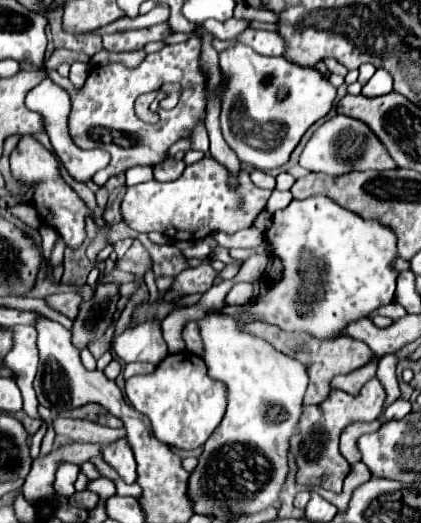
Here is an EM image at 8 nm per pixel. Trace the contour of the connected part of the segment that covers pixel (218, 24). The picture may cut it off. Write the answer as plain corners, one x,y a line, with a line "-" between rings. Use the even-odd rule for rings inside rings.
229,19
229,21
205,21
203,29
207,29
211,35
215,35
217,39
231,39
235,35
239,35
241,31
247,29
247,21
239,21
239,19

